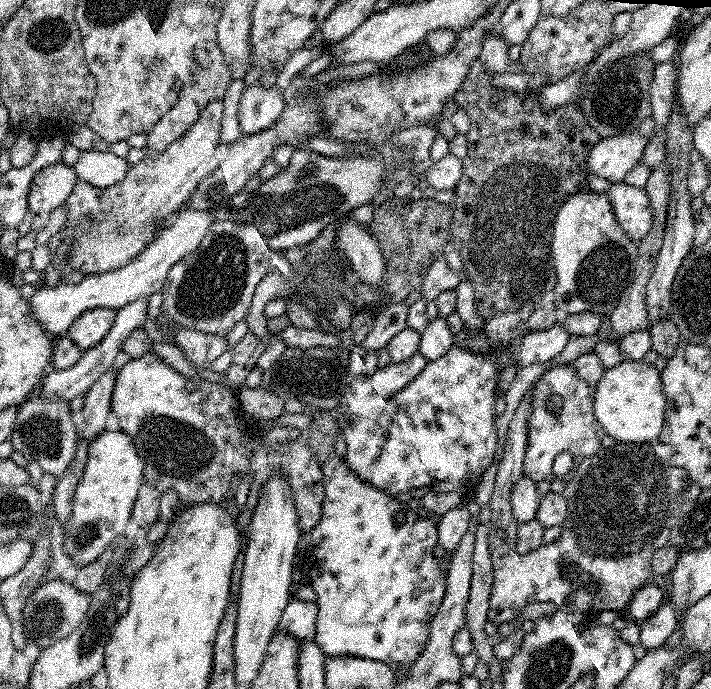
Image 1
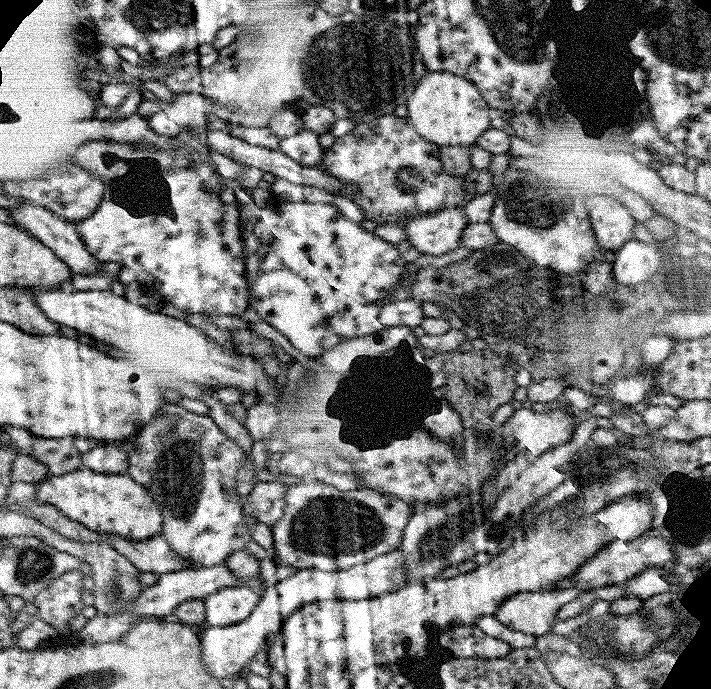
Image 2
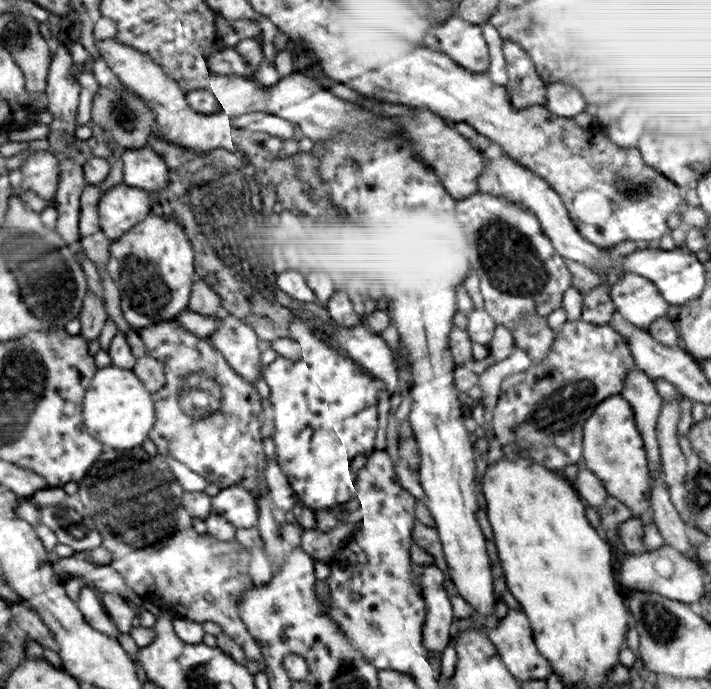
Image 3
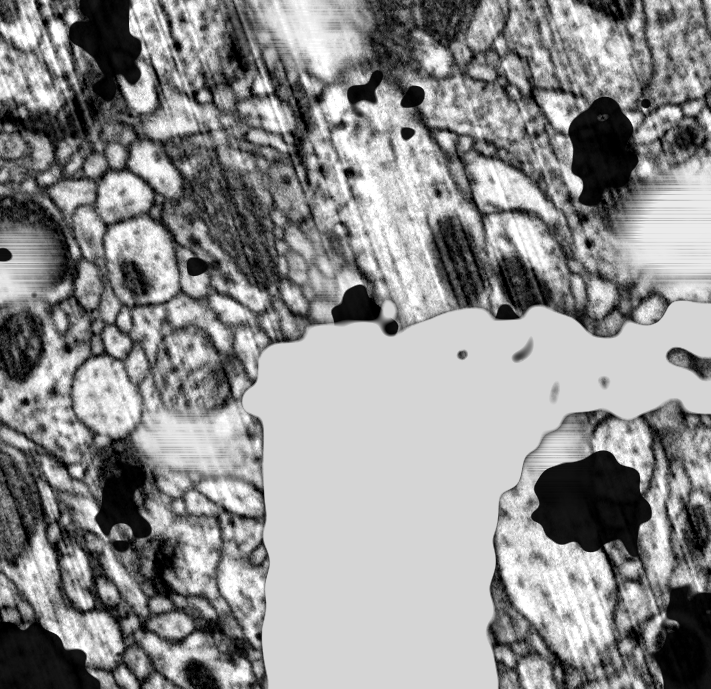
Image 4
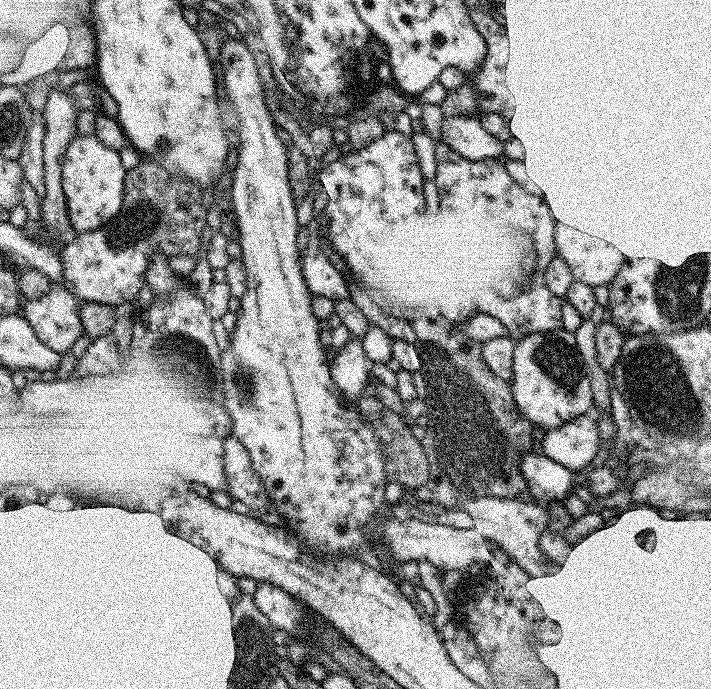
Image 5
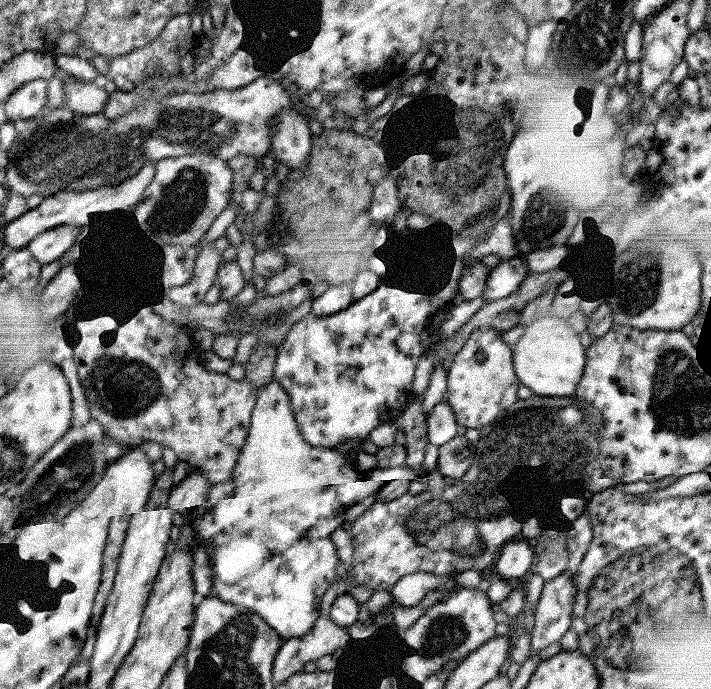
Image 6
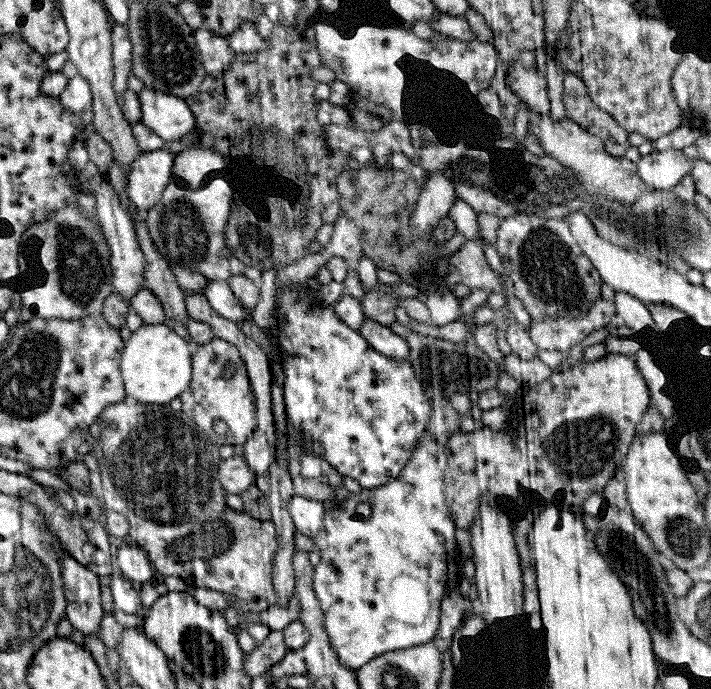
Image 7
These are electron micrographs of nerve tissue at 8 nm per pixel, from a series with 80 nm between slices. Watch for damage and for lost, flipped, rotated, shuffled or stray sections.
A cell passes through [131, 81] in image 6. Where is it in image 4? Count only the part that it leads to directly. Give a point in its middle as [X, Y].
[513, 67]

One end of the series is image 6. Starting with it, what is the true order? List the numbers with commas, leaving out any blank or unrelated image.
6, 7, 1, 2, 3, 5, 4

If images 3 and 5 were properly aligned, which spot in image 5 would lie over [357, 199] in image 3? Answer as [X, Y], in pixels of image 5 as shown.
[338, 437]

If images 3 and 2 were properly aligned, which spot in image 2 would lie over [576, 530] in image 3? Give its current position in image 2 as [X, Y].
[71, 425]

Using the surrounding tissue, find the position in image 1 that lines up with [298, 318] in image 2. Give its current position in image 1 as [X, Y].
[367, 427]

